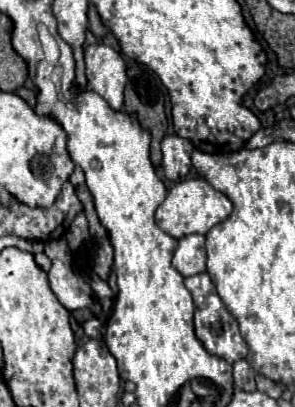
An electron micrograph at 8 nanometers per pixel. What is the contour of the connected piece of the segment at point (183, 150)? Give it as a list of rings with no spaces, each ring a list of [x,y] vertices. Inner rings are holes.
[[[165,136],[161,142],[163,152],[163,172],[169,180],[179,182],[191,170],[191,152],[193,144],[179,136]]]

